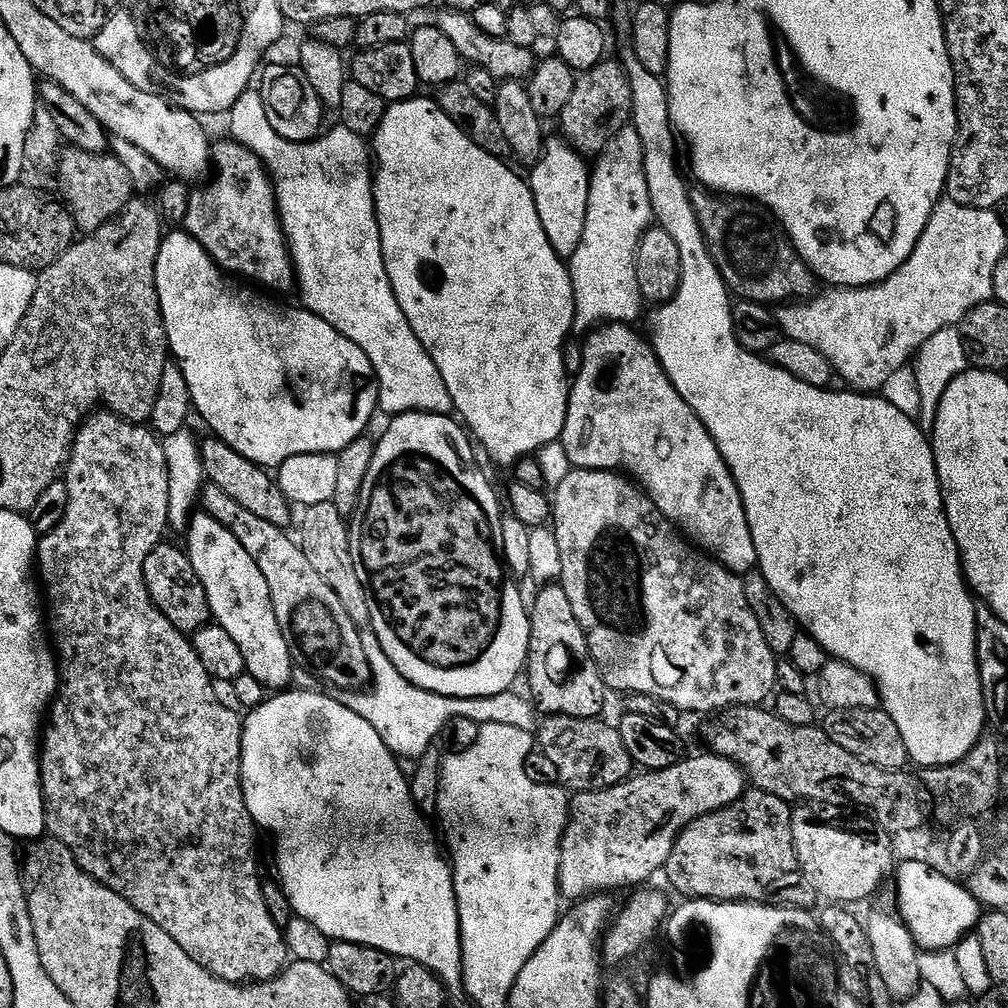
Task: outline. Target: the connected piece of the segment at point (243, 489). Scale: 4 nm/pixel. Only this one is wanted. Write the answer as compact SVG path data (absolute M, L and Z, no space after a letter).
M208 438L208 441L201 443L200 461L204 467L204 474L207 483L213 488L222 490L242 506L242 510L250 510L262 522L270 522L274 526L287 529L288 523L292 520L293 505L285 498L280 485L260 465L250 462L242 454L238 454L229 444L215 438Z

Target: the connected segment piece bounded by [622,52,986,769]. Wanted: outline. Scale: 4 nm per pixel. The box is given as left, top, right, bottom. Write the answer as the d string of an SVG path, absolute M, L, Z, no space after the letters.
M628 52L622 58L624 72L630 82L632 118L631 125L642 143L644 173L650 191L652 213L659 224L674 242L678 242L678 254L682 254L682 282L678 294L673 300L661 304L652 316L652 336L650 343L660 359L660 365L666 370L670 382L682 394L682 398L694 410L694 414L706 426L706 430L714 438L722 458L728 463L732 477L740 491L740 497L746 510L746 522L750 526L750 534L754 538L756 563L758 571L770 582L770 590L778 594L778 598L790 610L797 625L807 635L815 638L834 660L841 660L869 676L880 691L880 702L884 711L894 718L894 726L898 726L898 734L902 734L902 742L906 742L909 761L913 765L920 764L921 769L937 768L943 764L958 762L966 754L970 754L973 746L980 741L986 732L986 705L980 663L976 657L976 604L968 581L964 578L964 565L960 563L960 551L954 542L954 534L950 530L950 522L946 518L942 490L936 473L936 463L932 453L932 441L917 421L906 418L902 410L890 406L880 394L861 394L855 390L832 392L828 388L815 388L794 374L786 374L771 359L755 352L747 352L738 342L736 331L732 325L732 305L728 287L720 276L718 266L710 258L710 250L704 241L696 211L692 205L690 188L684 185L677 166L676 144L678 136L672 125L669 108L669 96L665 81L650 74L646 66L638 61L636 55Z

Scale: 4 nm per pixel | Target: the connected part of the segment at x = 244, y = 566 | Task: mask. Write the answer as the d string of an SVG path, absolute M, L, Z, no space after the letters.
M200 510L188 523L186 551L194 566L194 574L206 590L211 619L220 625L234 640L242 652L247 675L254 677L266 690L284 690L292 680L294 661L286 638L278 626L274 614L274 602L270 598L270 586L258 570L258 562L246 554L246 546L222 526L214 517Z

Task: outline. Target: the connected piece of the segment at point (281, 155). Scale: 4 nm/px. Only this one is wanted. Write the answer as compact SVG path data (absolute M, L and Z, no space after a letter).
M249 90L234 102L230 113L231 139L259 156L266 165L276 190L276 203L280 210L280 225L288 236L288 251L294 269L294 284L300 287L299 303L318 318L330 322L338 334L350 338L370 358L380 384L379 411L389 412L395 418L405 412L429 412L439 416L452 416L454 409L450 390L438 374L438 366L430 354L416 343L414 330L398 306L394 286L386 274L382 258L382 238L376 213L374 191L374 156L367 139L354 134L349 128L336 126L333 132L325 131L319 138L307 144L292 144L282 139L266 118L264 103L259 91Z

